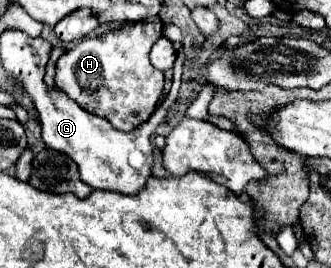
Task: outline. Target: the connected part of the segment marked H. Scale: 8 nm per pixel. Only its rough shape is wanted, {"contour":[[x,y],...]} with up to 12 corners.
{"contour":[[157,16],[85,38],[57,60],[55,86],[133,130],[163,72],[149,62]]}

